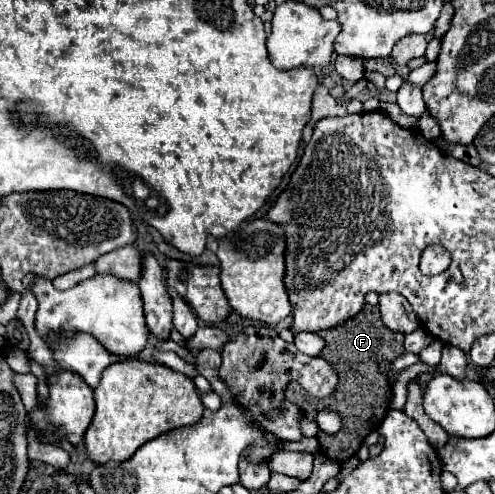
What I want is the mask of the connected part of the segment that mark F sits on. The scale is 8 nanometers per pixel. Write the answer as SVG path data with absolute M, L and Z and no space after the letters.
M366 304L354 318L346 320L344 324L338 324L330 330L320 330L318 334L326 342L326 346L322 348L318 356L330 362L330 366L334 366L334 372L338 374L338 386L336 386L334 396L318 400L318 406L322 408L326 404L332 410L336 410L342 416L344 426L338 434L320 432L316 438L320 442L324 456L342 464L358 452L364 438L382 424L388 412L392 386L388 378L380 372L378 364L392 362L404 352L404 344L402 344L404 334L386 328L384 322L380 320L378 306L370 306L370 304Z

